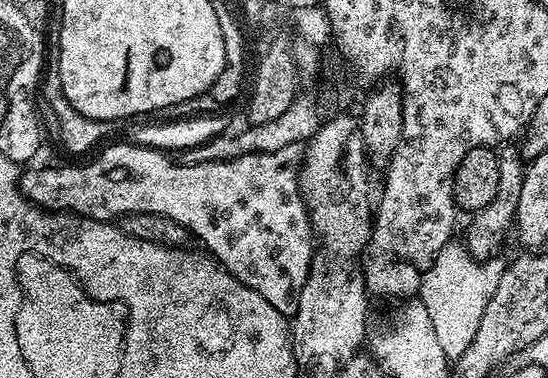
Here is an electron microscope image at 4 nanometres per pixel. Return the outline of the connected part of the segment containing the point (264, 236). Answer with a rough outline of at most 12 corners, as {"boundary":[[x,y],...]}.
{"boundary":[[105,145],[25,169],[43,211],[178,220],[296,313],[314,253],[299,145],[182,164]]}

